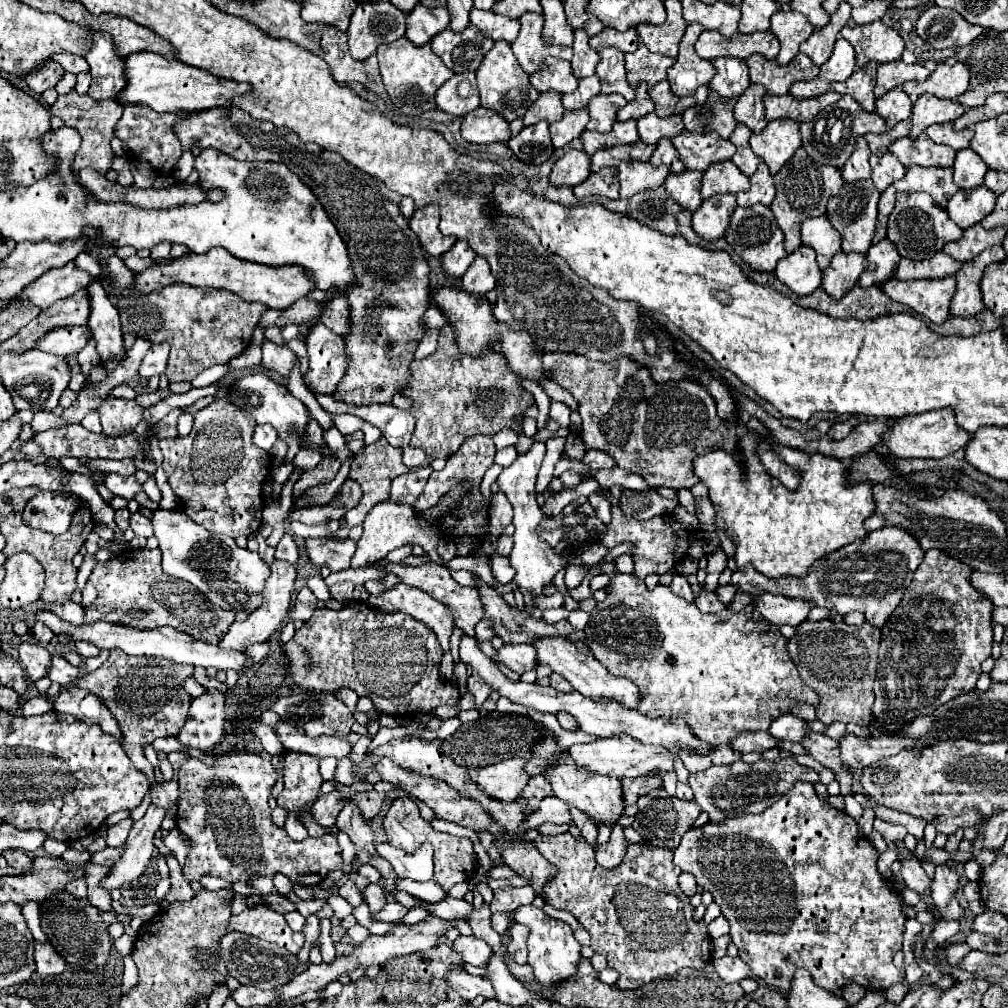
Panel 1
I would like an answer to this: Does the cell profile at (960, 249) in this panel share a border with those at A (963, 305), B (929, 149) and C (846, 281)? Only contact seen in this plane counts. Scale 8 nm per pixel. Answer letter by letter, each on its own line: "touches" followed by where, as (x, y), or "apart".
A: touches (980, 253)
B: apart
C: apart

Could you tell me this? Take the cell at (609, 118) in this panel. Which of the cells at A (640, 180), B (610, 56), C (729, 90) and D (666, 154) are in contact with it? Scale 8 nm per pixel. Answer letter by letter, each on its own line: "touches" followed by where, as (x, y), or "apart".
A: apart
B: touches (615, 93)
C: apart
D: apart

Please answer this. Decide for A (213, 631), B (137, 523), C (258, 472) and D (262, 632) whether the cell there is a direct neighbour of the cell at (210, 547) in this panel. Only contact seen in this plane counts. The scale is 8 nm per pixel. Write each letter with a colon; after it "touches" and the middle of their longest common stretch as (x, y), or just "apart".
A: touches (191, 584)
B: touches (152, 526)
C: touches (206, 528)
D: touches (262, 591)

